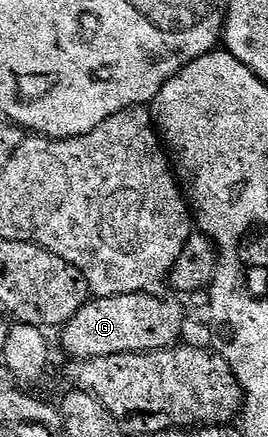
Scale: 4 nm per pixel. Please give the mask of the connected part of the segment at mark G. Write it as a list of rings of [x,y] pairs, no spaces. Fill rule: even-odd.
[[[146,292],[89,300],[63,325],[61,347],[80,363],[110,355],[153,353],[155,349],[173,348],[184,333],[184,309],[176,301],[152,296],[151,292]]]

